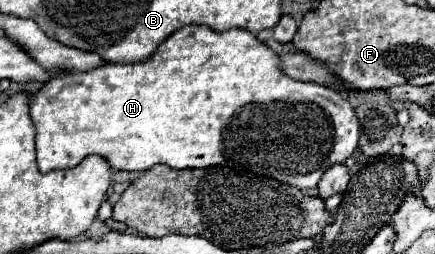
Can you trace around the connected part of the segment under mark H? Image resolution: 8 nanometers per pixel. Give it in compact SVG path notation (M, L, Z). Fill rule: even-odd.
M188 25L180 31L176 31L170 39L166 39L148 61L144 63L128 63L128 65L106 65L100 69L92 69L86 73L70 73L70 75L60 75L56 79L50 79L48 83L42 85L42 89L34 95L32 105L30 105L30 117L36 127L36 147L40 149L38 153L38 167L42 173L54 171L54 169L64 169L64 167L74 167L78 165L86 155L100 155L108 159L110 167L114 169L124 169L124 171L148 171L156 163L166 163L170 167L180 167L180 169L196 169L196 167L210 167L210 165L240 165L240 169L248 169L248 173L264 175L270 179L276 179L280 183L298 187L298 189L312 189L318 185L322 175L336 163L344 163L358 147L358 137L360 137L360 123L358 117L348 103L348 99L324 85L316 85L310 81L296 81L290 79L282 67L280 67L280 57L262 41L258 41L250 31L246 29L230 29L224 33L216 33L208 29L206 25Z

